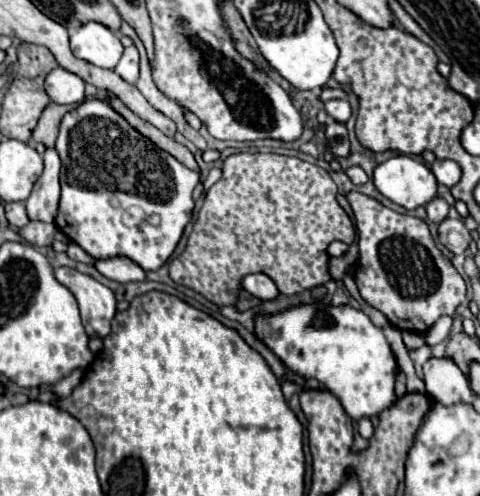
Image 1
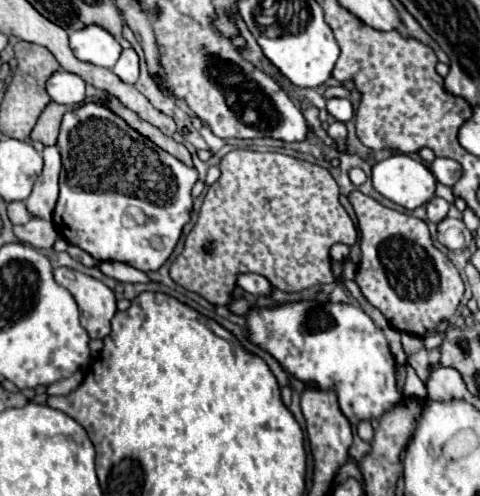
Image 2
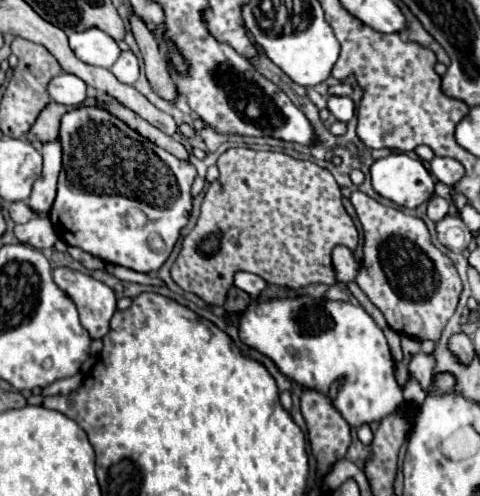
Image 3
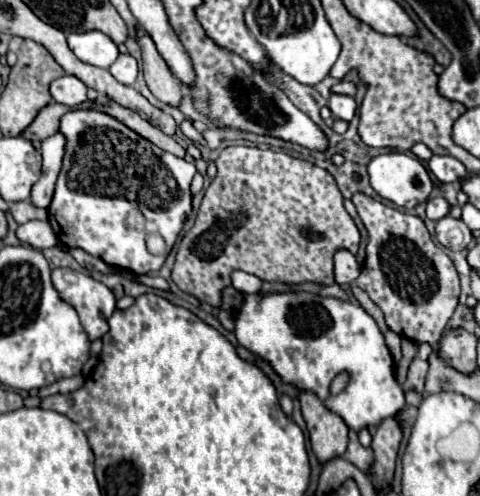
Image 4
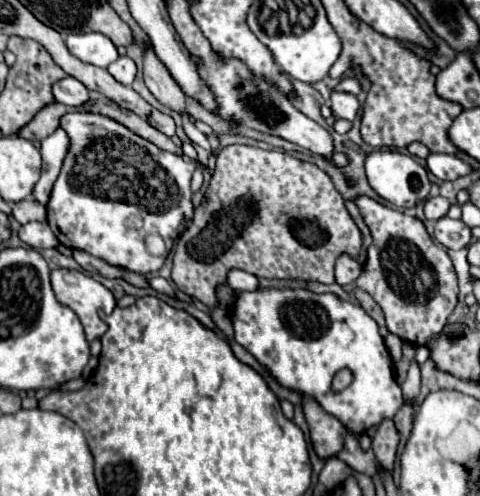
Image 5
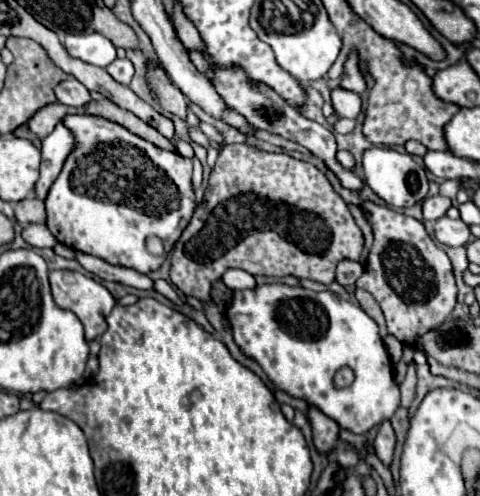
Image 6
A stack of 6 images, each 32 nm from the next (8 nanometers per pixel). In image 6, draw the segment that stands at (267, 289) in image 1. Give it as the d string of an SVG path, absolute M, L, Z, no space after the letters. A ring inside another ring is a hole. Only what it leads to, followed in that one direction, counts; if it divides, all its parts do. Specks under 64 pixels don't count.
M228 270L222 276L222 282L232 290L252 290L256 288L256 278L244 270Z

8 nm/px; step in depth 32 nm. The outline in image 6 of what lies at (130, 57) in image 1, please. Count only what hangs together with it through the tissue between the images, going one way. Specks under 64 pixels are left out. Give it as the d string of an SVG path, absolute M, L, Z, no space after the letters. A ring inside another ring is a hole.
M128 58L114 60L114 62L106 68L106 72L108 72L116 82L128 86L130 80L132 80L132 76L134 76L134 64L132 64Z

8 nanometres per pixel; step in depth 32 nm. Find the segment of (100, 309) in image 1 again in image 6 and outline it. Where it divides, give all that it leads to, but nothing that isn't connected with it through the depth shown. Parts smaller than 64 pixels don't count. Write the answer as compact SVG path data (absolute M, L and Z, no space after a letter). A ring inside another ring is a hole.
M52 270L50 272L50 286L52 286L52 296L56 300L56 304L60 308L72 310L82 326L84 326L84 336L88 342L92 342L94 338L102 336L106 332L106 316L112 312L116 300L114 296L96 280L92 280L90 276L84 276L80 272L72 272L72 270Z

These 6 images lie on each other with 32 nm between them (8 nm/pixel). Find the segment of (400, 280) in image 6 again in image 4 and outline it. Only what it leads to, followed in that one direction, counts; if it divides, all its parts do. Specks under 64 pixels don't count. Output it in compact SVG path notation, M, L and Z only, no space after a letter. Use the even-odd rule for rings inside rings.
M356 192L352 196L352 202L358 210L358 216L368 232L368 246L366 246L366 260L362 266L360 276L356 278L356 284L372 298L372 302L384 312L386 316L386 324L390 330L394 330L396 334L410 338L414 342L430 342L432 346L436 346L436 342L442 336L444 326L448 324L450 316L456 310L458 304L458 296L460 296L460 278L458 272L452 264L452 260L432 242L424 222L418 216L412 214L404 214L396 208L384 206L376 200L372 200L366 194Z

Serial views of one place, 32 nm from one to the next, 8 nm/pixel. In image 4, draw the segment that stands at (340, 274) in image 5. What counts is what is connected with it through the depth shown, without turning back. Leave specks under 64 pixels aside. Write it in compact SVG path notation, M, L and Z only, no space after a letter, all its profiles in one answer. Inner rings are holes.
M342 248L334 254L334 272L336 272L338 284L352 284L360 274L360 264L356 262L354 254Z

